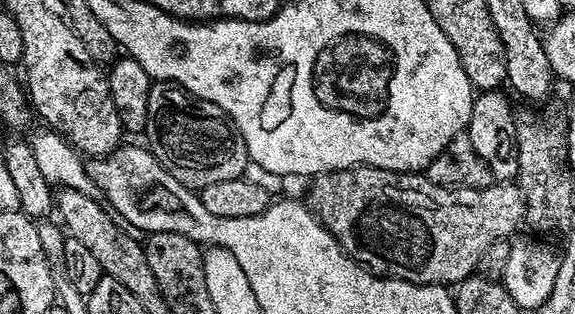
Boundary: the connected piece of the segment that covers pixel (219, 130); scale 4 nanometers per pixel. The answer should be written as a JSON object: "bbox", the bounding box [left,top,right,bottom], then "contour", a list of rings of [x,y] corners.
{"bbox":[147,81,249,192],"contour":[[[154,81],[148,94],[147,146],[179,184],[199,192],[220,181],[242,177],[249,166],[246,142],[237,126],[213,101],[195,97],[172,82]]]}

